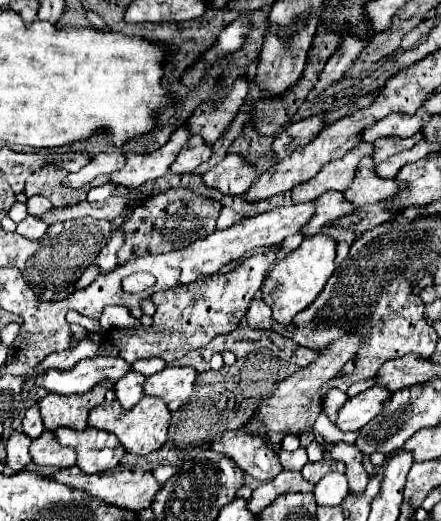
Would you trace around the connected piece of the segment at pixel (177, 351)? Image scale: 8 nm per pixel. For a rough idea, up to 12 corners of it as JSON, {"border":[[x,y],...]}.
{"border":[[275,253],[151,295],[153,327],[103,331],[129,363],[231,333]]}

